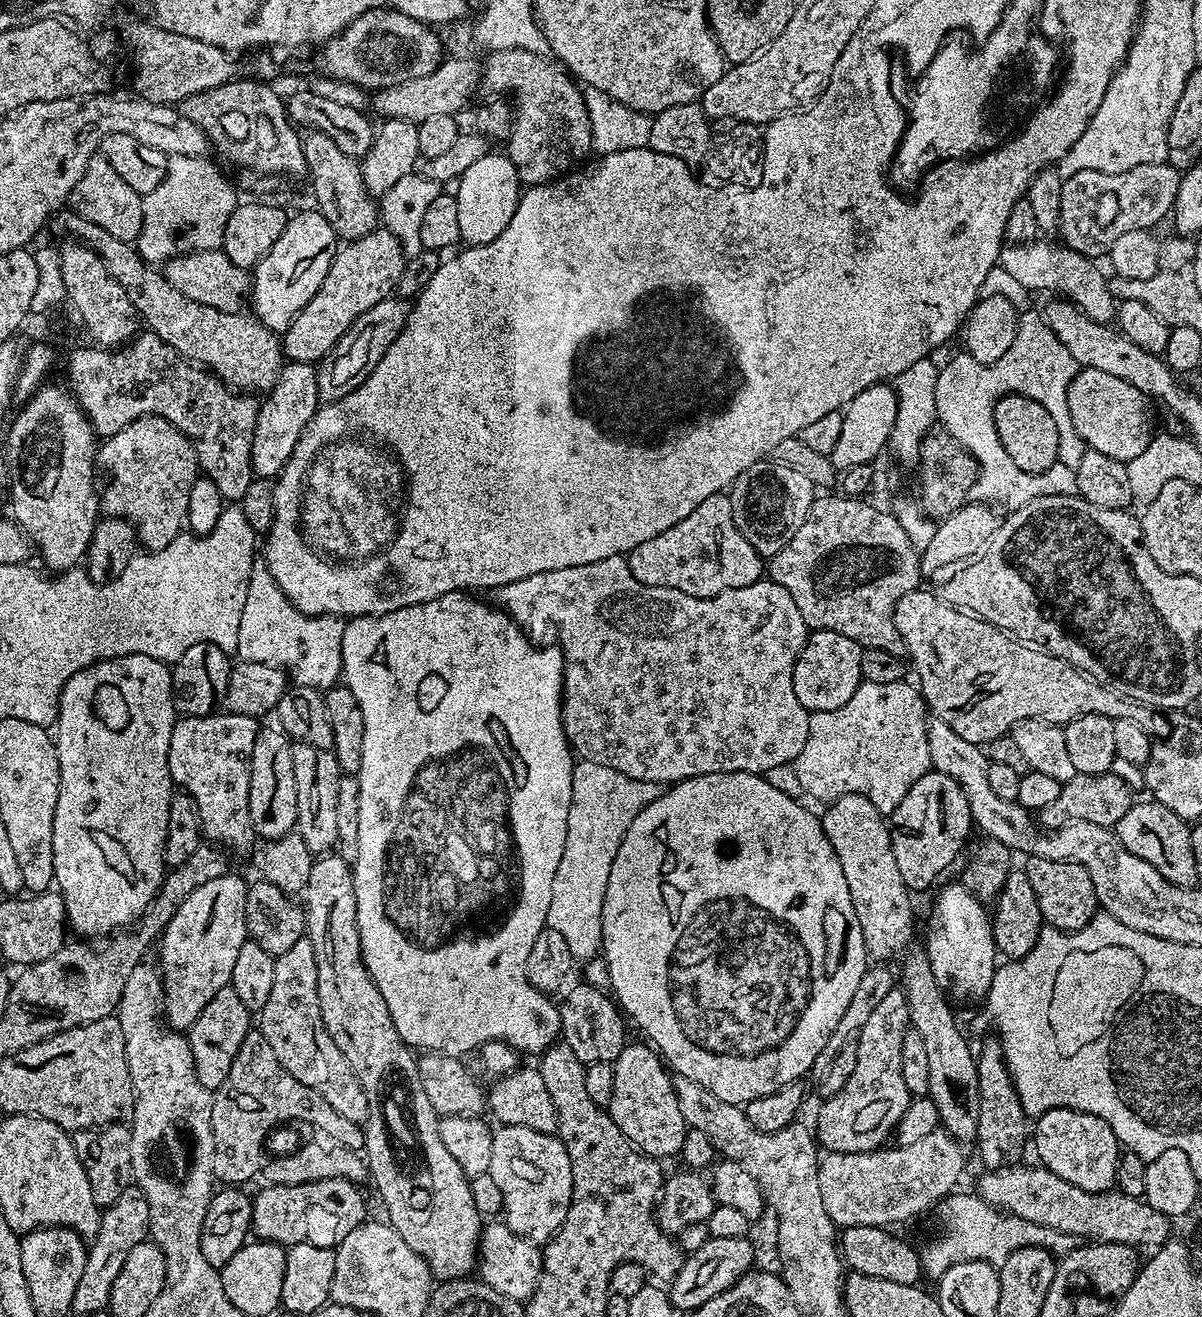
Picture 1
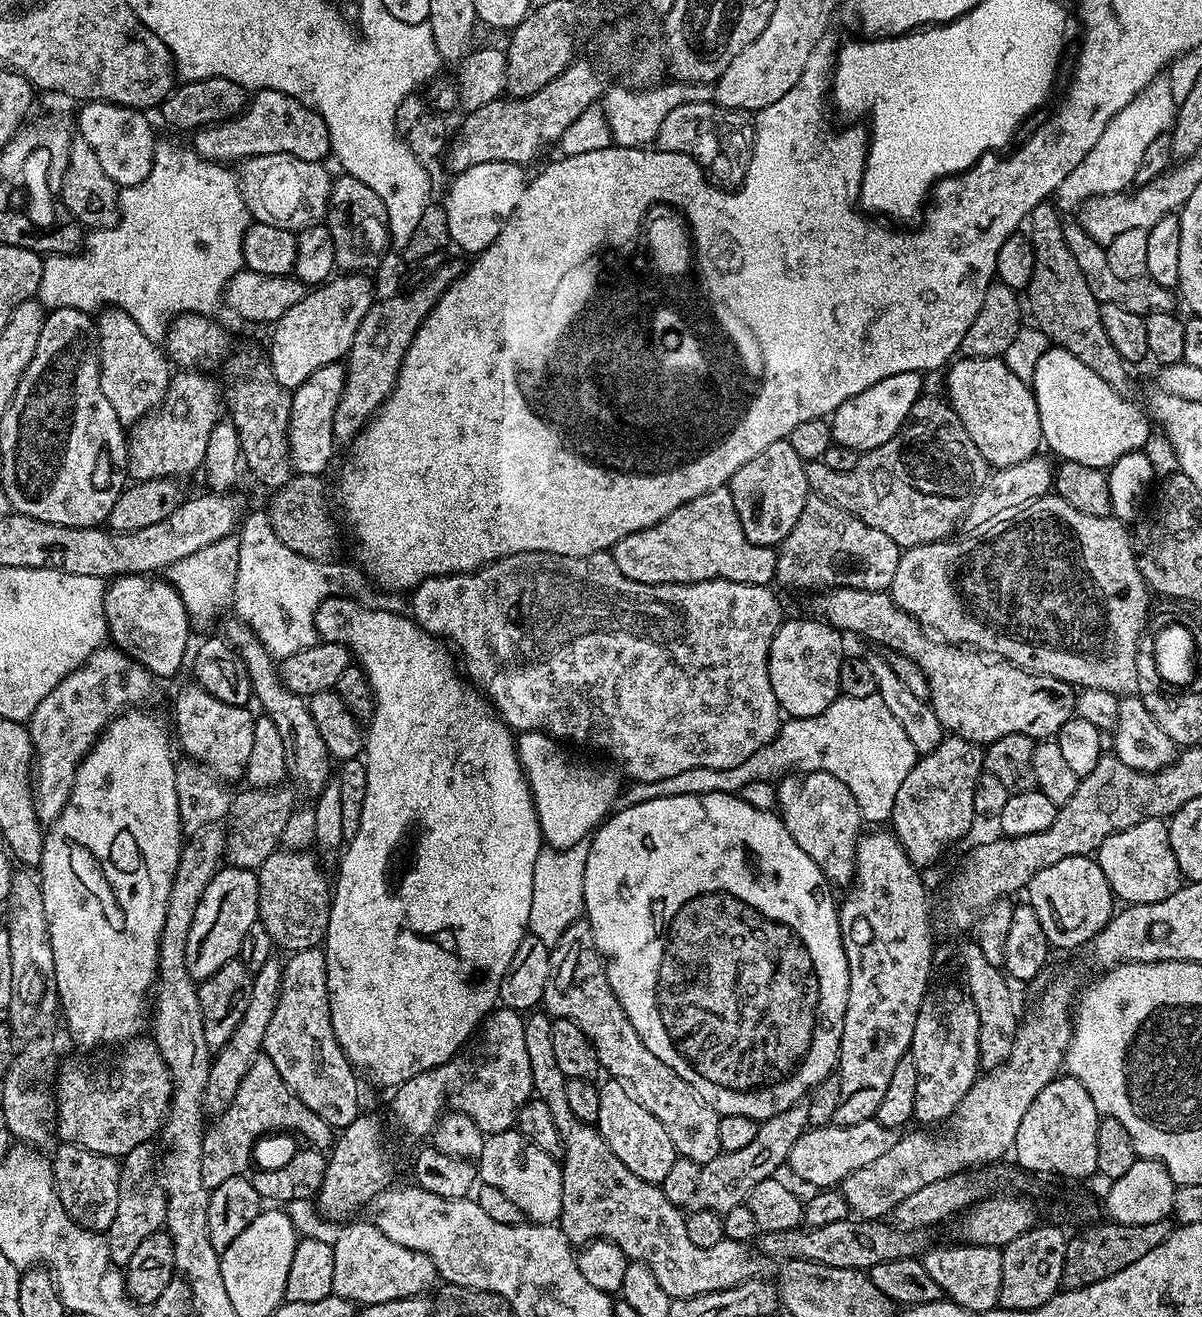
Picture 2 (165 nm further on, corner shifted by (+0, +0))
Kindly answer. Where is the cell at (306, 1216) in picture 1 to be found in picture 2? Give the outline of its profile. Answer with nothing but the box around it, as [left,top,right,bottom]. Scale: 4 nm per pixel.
[318,1114,393,1222]

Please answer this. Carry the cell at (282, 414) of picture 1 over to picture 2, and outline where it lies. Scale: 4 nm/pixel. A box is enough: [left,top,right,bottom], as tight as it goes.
[288,363,345,477]

